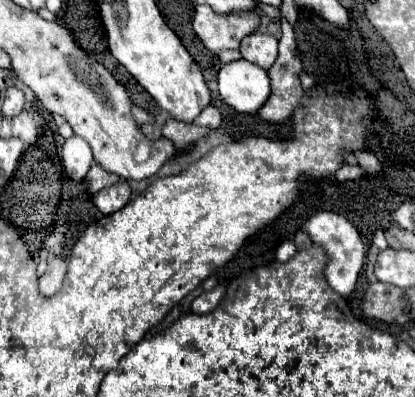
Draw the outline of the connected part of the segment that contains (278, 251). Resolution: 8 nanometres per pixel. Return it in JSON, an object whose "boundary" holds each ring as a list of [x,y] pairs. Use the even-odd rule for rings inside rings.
{"boundary":[[[284,240],[275,248],[275,260],[288,262],[296,254],[296,244],[292,240]]]}

